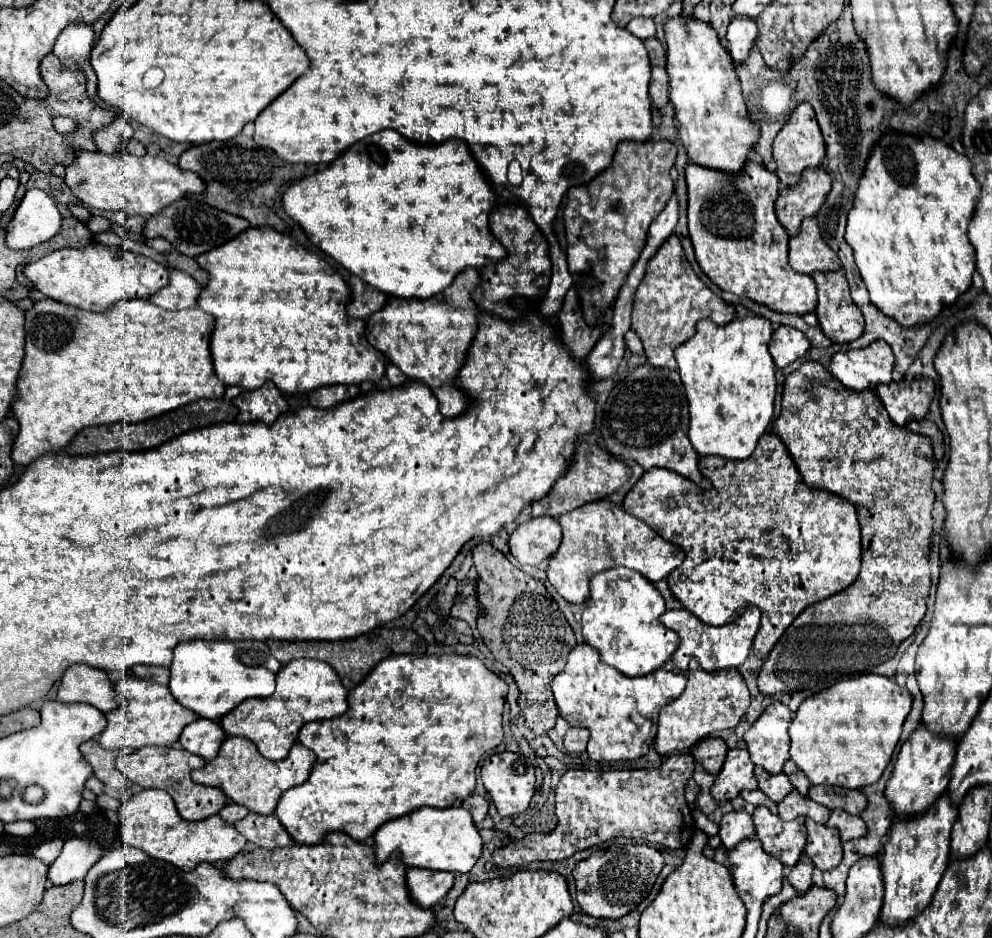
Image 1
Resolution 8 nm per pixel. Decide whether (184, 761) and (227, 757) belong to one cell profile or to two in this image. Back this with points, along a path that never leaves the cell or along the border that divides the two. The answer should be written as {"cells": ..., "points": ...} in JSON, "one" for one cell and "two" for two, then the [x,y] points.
{"cells":"two","points":[[206,762],[204,767],[191,773],[193,781],[206,786],[218,787],[221,791],[225,792],[229,801]]}

